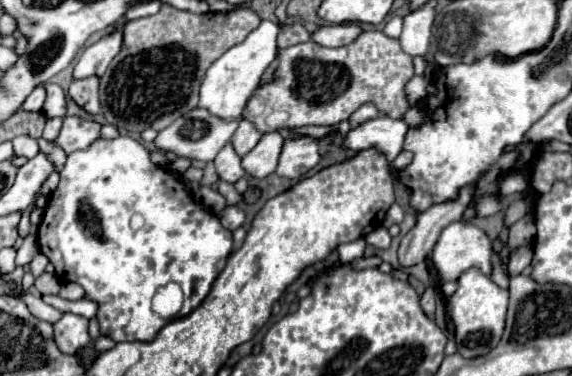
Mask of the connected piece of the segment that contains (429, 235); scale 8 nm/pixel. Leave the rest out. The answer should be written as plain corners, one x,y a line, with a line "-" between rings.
463,189
455,203
435,205
417,215
417,225
401,239
399,245
401,267
415,265
433,251
443,227
461,219
463,207
467,207
467,199
471,199
471,189

